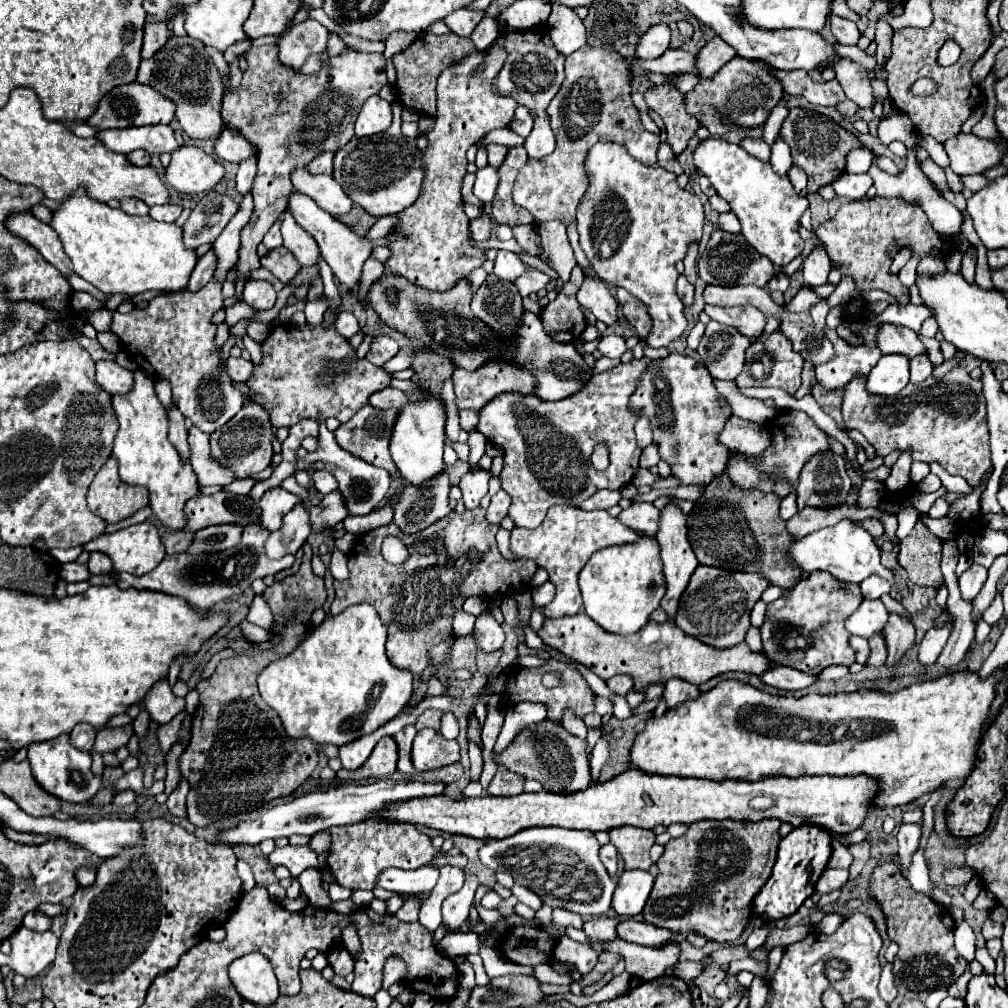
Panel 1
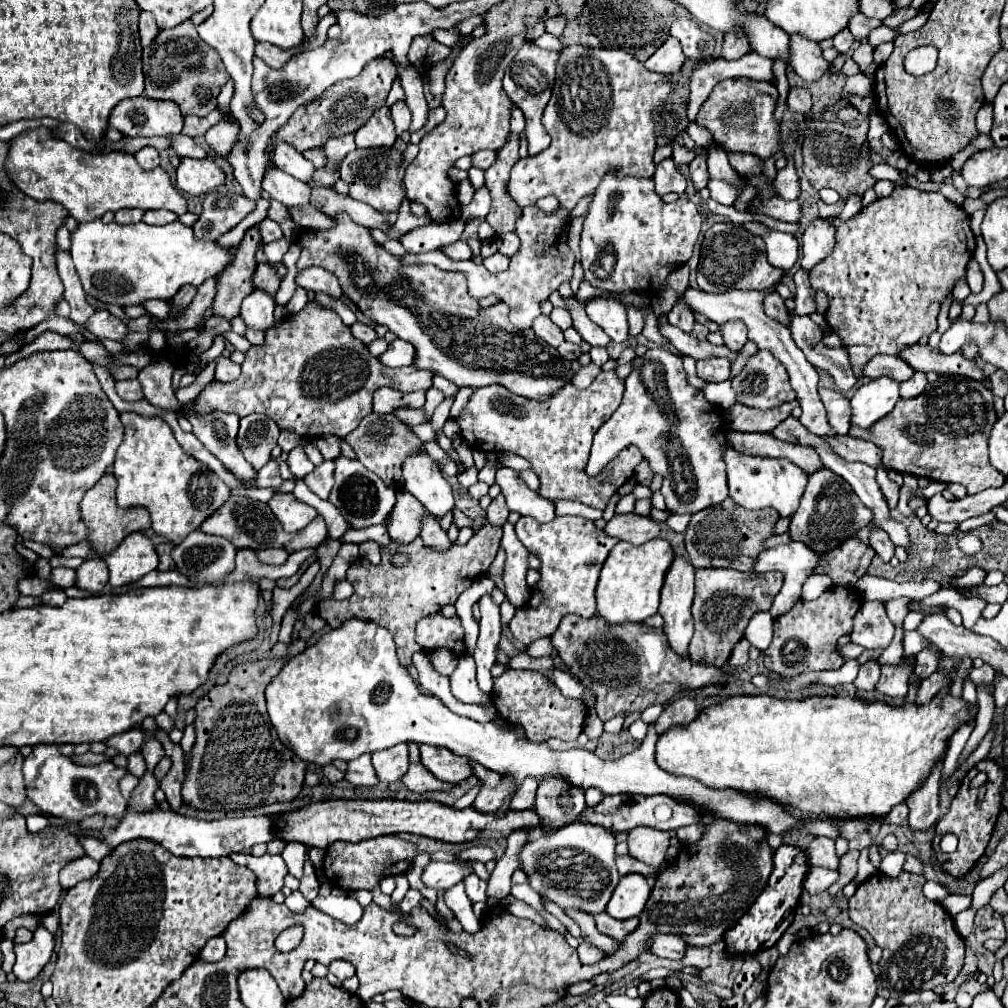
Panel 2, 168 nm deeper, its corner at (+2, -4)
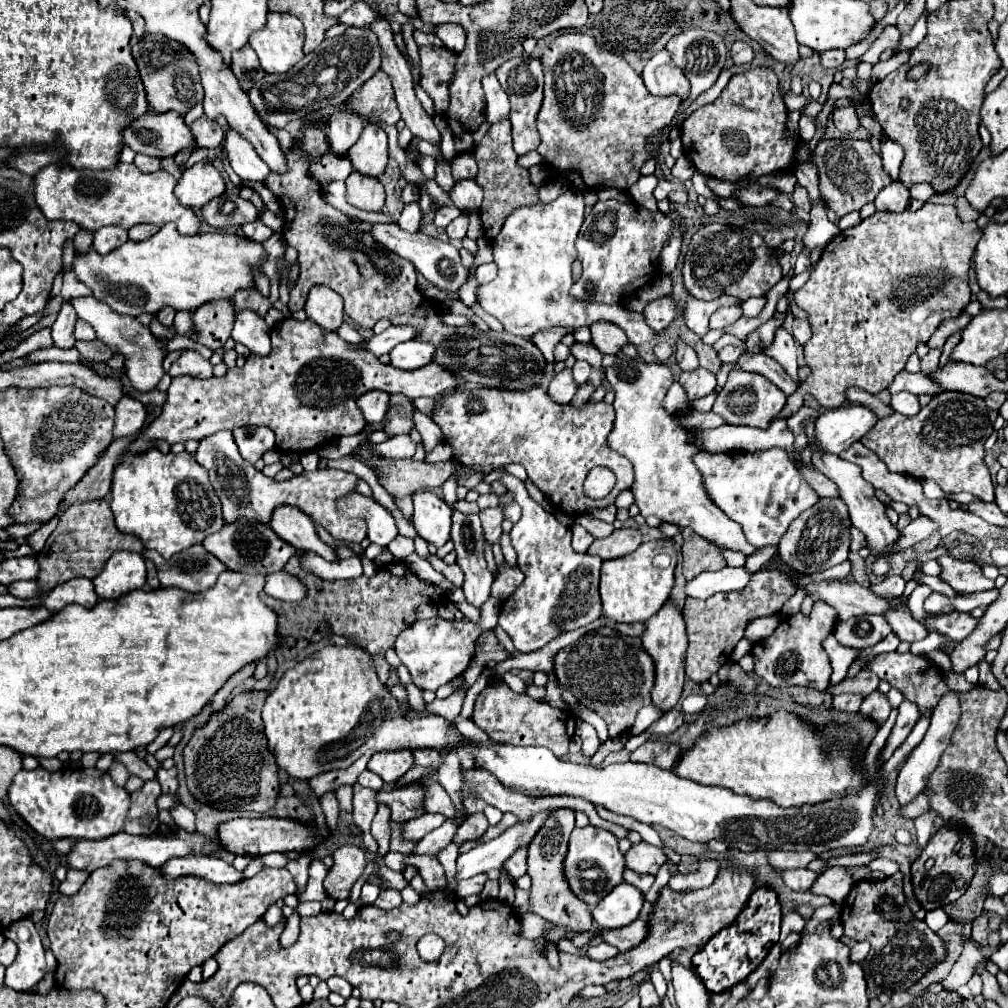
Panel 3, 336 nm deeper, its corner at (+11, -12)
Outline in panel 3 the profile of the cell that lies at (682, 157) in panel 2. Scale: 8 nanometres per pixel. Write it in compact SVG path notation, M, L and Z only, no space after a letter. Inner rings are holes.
M682 157L682 163L676 163L676 165L672 167L672 175L674 175L676 179L680 179L680 181L688 181L688 179L694 175L694 165L692 165L692 161L688 161L686 157Z

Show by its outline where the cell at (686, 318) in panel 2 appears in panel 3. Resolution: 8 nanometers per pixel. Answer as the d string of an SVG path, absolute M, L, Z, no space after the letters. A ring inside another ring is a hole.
M676 343L676 361L678 361L678 367L682 371L694 371L698 369L698 357L696 357L696 351L684 343Z

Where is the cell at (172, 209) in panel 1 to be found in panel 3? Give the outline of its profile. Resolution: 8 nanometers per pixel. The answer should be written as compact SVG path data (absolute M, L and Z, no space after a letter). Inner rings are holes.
M134 225L132 229L128 229L128 239L130 241L144 241L150 239L160 227L156 225Z

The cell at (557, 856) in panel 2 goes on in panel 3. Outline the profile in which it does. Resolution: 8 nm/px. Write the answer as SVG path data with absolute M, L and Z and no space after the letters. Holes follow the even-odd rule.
M594 825L582 829L576 827L570 837L570 849L564 861L564 871L572 891L590 907L594 907L602 897L606 897L616 885L624 881L622 873L626 871L626 863L624 863L624 853L618 847L618 839L610 831L598 829Z

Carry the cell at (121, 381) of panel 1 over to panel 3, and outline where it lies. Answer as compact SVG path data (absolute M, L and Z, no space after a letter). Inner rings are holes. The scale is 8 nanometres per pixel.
M122 397L116 405L116 423L114 423L114 437L130 437L144 427L146 421L146 407L132 397Z

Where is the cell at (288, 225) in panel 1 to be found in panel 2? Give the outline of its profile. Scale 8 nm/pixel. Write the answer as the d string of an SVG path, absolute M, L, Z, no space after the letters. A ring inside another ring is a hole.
M305 267L301 271L297 271L295 277L297 285L303 289L311 289L311 291L325 291L333 297L341 297L341 287L337 283L337 277L333 277L333 273L329 273L323 267Z

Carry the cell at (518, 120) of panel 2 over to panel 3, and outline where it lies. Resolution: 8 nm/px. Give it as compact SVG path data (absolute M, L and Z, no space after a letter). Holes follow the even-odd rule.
M486 75L482 79L482 87L484 87L484 95L486 95L486 119L490 123L496 123L500 119L508 119L508 95L504 93L504 89L500 87L496 75Z

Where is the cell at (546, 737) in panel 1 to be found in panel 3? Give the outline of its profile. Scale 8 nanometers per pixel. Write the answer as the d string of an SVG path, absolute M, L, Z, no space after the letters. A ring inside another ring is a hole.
M560 809L556 817L548 819L548 825L540 829L540 833L532 839L532 845L528 847L528 875L532 877L530 911L554 925L550 935L544 937L546 941L544 949L548 945L558 945L558 941L564 939L566 931L578 933L578 931L588 931L592 927L592 915L588 905L572 893L564 877L564 859L568 853L568 839L572 829L574 829L574 813L570 809Z

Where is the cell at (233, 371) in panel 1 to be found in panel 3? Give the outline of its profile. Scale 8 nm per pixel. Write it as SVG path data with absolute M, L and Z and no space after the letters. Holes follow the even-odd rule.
M186 349L186 351L182 351L180 359L172 363L168 373L170 373L170 377L190 375L190 377L196 377L196 379L210 379L212 377L212 365L210 365L210 361L204 361L200 357L200 353Z

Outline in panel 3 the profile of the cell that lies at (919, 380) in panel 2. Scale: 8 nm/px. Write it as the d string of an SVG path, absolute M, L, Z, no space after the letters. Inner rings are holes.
M896 393L896 395L892 395L890 405L892 405L898 413L902 413L902 415L906 415L906 417L912 417L912 415L916 415L916 413L920 411L918 397L912 395L912 393Z

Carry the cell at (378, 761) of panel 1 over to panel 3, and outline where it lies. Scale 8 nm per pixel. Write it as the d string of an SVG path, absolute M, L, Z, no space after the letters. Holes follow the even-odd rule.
M400 749L400 751L380 751L376 753L370 763L368 769L378 773L388 785L396 783L410 767L414 765L414 757L410 749Z

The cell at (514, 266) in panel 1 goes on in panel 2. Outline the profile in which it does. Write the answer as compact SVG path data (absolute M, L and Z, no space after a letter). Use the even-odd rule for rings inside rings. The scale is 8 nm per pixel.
M495 253L491 257L487 257L483 261L483 265L487 267L489 273L501 273L501 271L507 271L509 267L509 257L507 255L501 255L501 253Z

